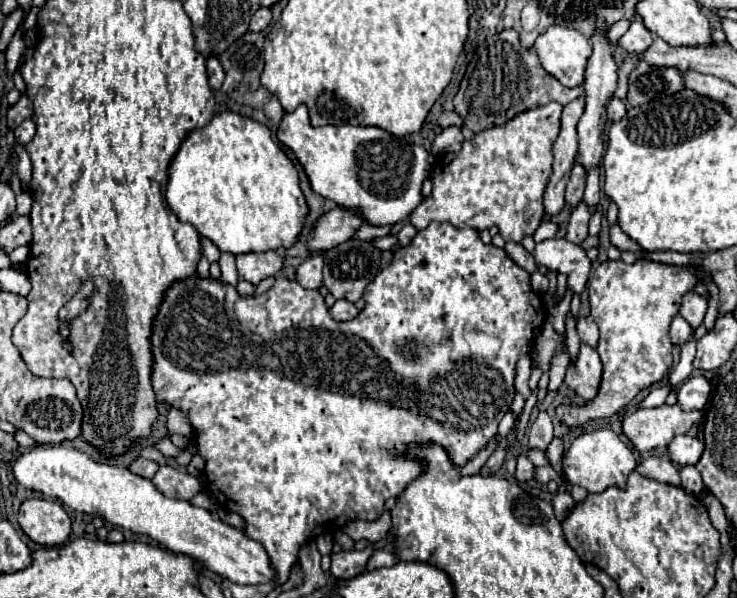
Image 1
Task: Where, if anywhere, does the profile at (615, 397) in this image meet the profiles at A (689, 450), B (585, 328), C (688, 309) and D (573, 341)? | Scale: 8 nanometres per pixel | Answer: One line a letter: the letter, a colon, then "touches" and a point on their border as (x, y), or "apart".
A: apart
B: touches (597, 328)
C: touches (680, 299)
D: apart

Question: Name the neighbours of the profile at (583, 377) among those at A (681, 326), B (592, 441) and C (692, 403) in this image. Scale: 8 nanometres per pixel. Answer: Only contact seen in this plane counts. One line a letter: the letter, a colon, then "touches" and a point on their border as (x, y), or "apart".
A: apart
B: apart
C: apart

